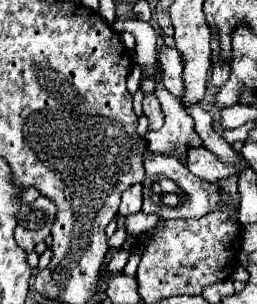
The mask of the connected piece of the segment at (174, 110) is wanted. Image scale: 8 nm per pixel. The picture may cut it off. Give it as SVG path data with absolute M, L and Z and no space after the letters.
M156 80L154 86L154 94L160 100L162 106L162 114L164 114L164 126L154 130L154 132L146 132L144 140L150 152L158 152L158 154L172 154L178 148L190 148L190 140L198 138L196 130L194 130L194 122L192 118L186 114L182 102L170 94L160 80Z

